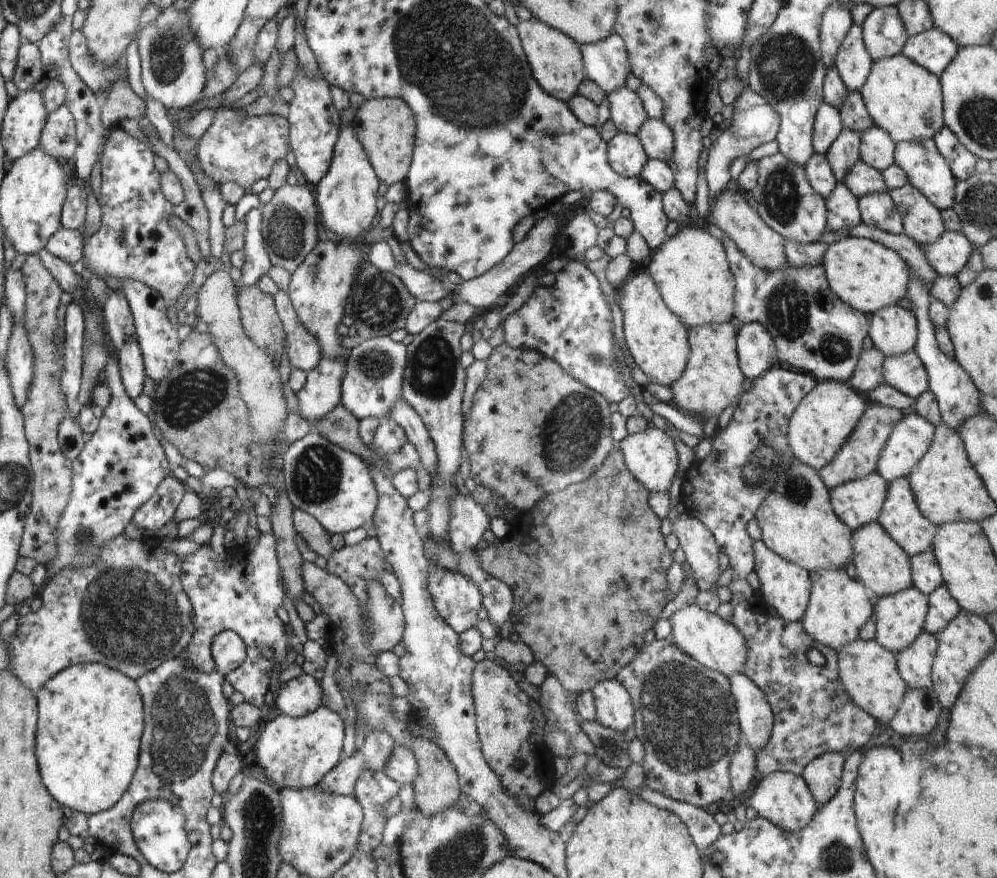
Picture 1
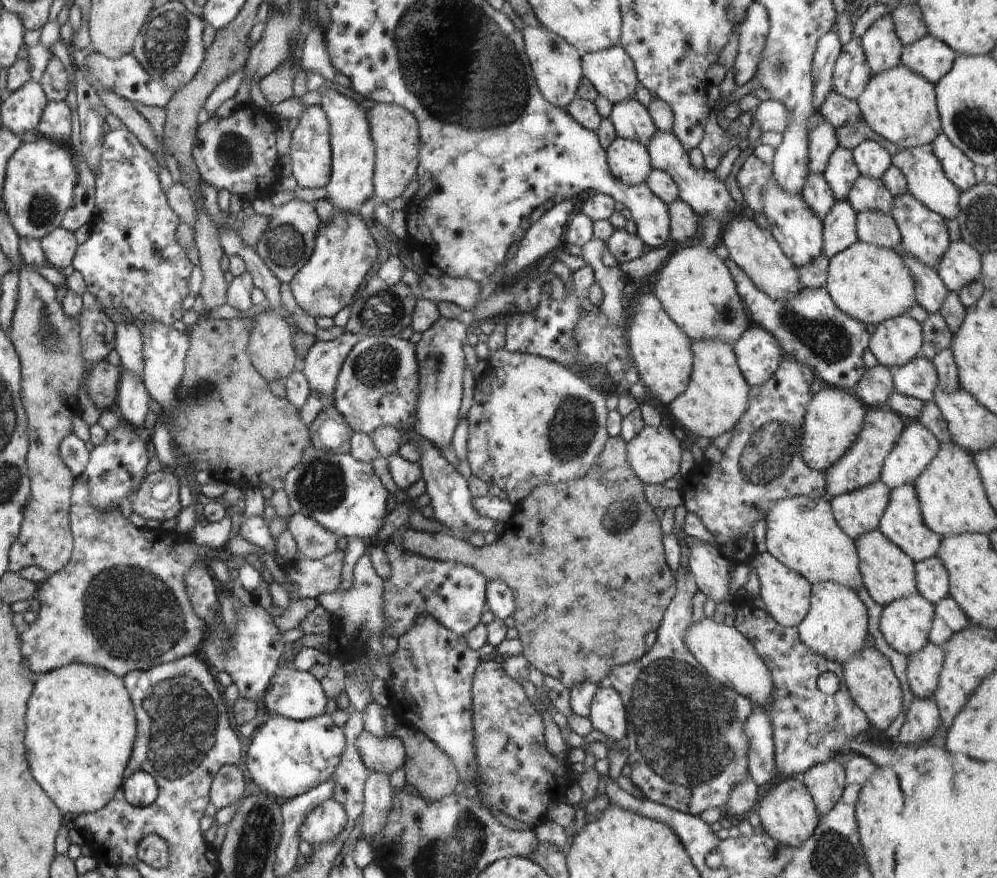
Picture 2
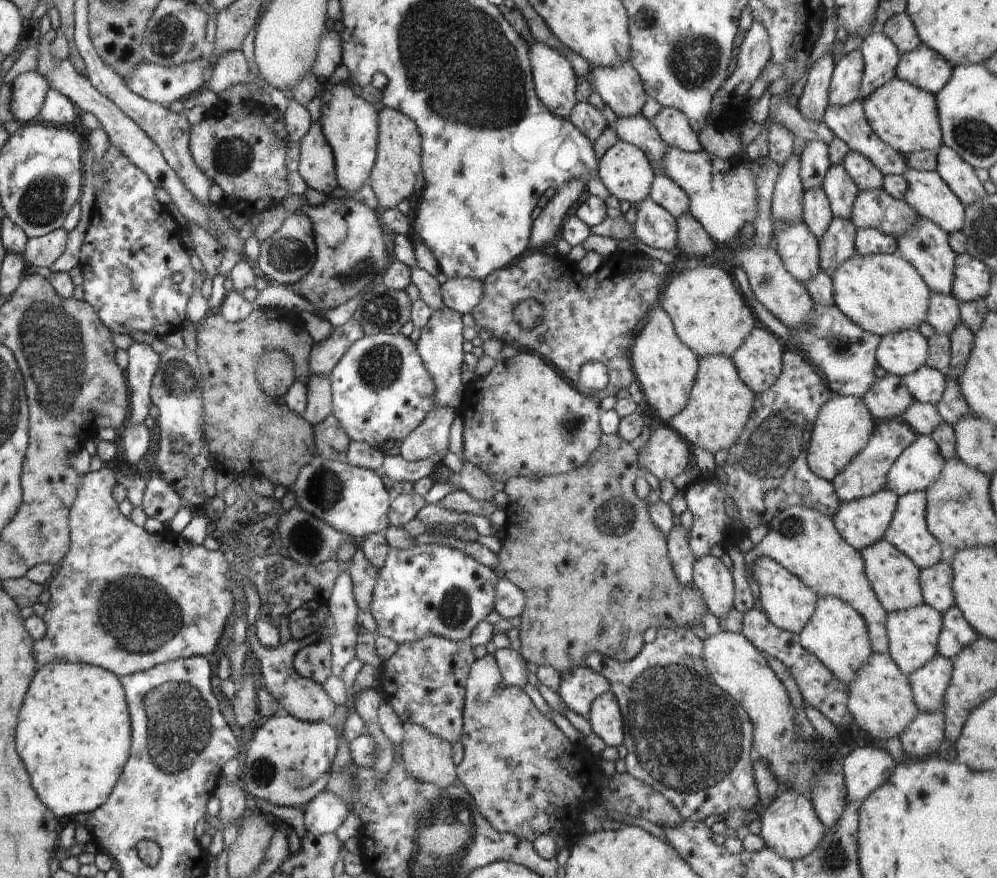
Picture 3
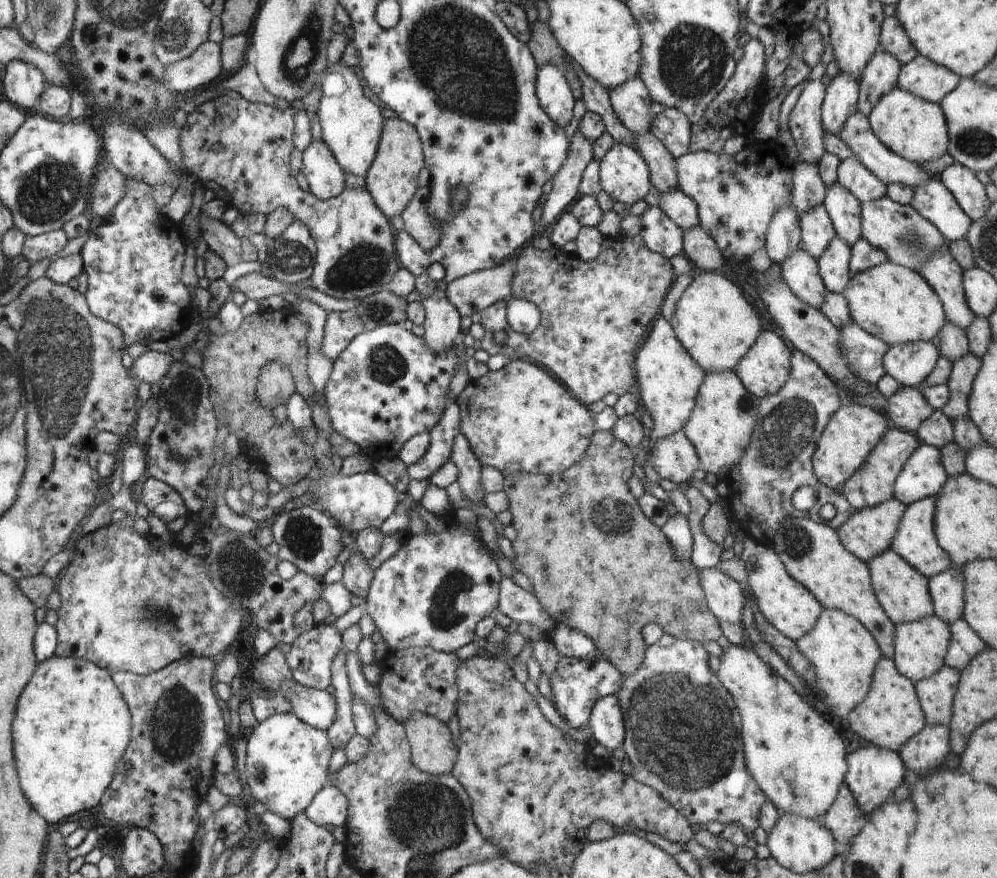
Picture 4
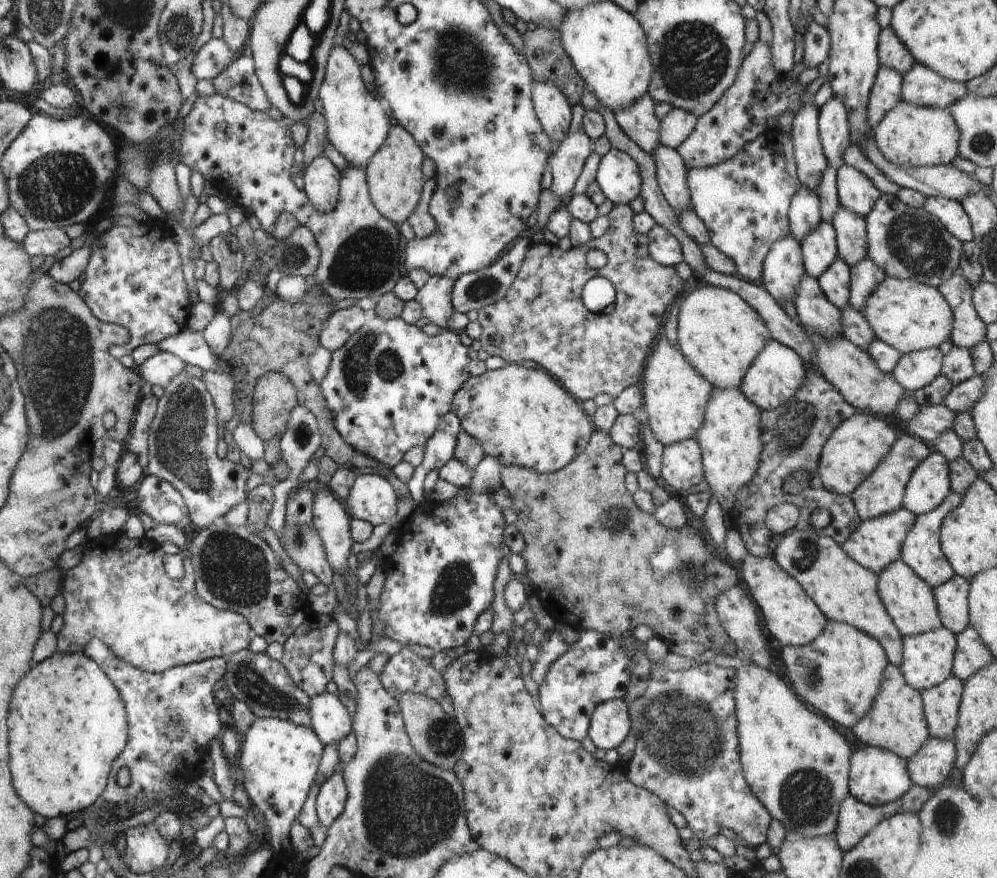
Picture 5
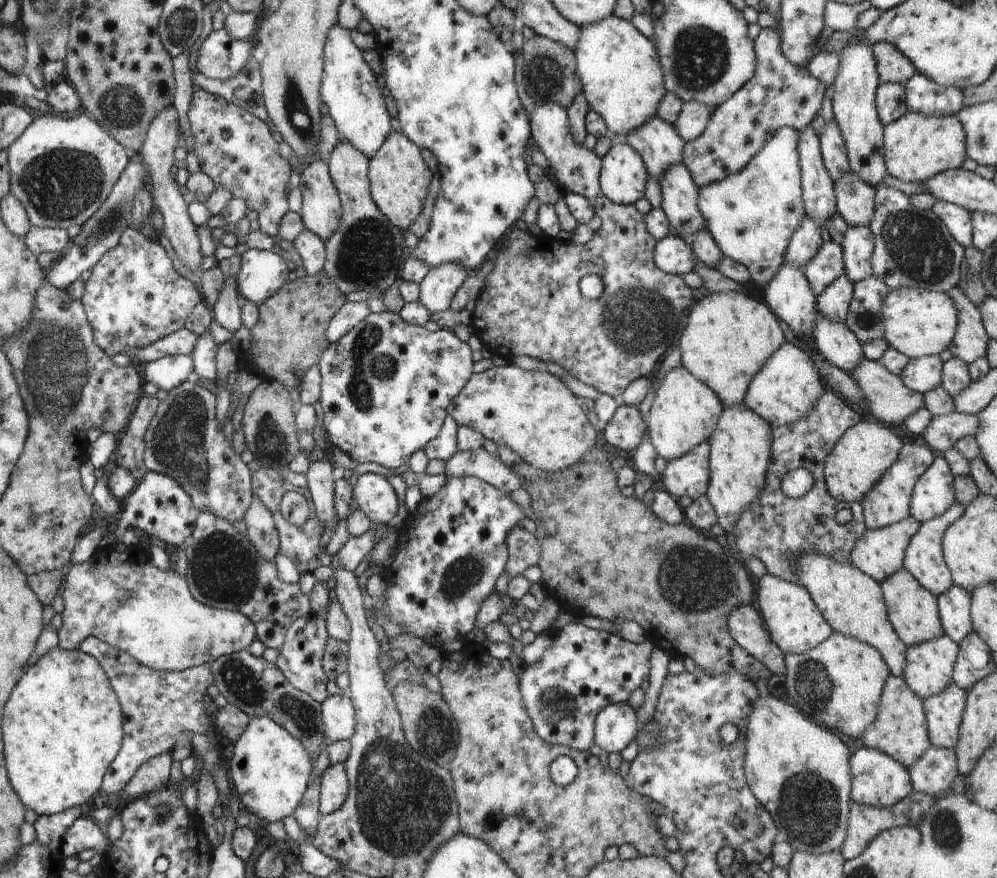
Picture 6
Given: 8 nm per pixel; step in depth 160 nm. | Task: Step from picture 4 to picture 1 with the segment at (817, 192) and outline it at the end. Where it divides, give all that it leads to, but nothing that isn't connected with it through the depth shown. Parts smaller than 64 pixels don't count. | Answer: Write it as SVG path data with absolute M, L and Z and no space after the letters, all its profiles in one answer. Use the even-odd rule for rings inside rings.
M823 102L817 110L813 126L815 152L824 155L834 140L838 138L843 127L838 109Z

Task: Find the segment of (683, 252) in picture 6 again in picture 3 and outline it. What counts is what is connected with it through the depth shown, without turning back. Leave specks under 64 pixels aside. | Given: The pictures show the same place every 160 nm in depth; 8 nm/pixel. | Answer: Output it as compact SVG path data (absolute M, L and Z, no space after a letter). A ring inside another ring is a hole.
M648 195L637 206L633 224L633 237L639 238L650 248L674 250L677 246L676 219Z

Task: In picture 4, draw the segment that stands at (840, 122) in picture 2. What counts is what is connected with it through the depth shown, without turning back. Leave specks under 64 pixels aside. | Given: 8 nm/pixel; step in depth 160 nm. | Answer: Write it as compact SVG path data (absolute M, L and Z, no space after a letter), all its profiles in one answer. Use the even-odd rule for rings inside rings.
M859 111L850 114L850 117L844 122L844 126L842 126L842 130L838 132L837 136L846 144L847 148L852 150L854 158L856 158L869 172L872 172L884 185L892 182L904 184L914 189L914 186L924 184L928 178L936 177L936 175L931 175L926 172L926 170L917 163L910 162L910 160L906 160L906 158L894 154L890 148L886 148L871 130L869 118Z

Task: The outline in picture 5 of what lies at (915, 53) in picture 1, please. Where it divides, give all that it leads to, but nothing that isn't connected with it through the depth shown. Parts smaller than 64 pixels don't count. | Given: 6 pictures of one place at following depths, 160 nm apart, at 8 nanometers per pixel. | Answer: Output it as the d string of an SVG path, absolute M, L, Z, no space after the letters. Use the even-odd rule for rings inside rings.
M917 61L910 72L903 75L901 96L907 104L947 110L952 102L962 100L967 93L964 83L938 76Z

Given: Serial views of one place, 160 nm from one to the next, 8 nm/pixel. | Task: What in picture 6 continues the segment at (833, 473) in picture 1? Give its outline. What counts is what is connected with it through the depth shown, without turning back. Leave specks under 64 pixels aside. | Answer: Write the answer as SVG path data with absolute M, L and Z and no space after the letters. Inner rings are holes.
M918 441L902 445L894 464L882 475L882 478L863 496L859 502L867 529L879 529L900 522L910 516L909 504L916 481L932 464L934 454L930 447Z

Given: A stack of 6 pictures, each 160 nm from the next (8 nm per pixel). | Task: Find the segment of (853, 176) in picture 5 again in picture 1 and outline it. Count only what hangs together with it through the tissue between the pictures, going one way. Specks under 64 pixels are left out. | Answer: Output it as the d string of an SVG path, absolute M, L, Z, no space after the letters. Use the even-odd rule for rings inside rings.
M876 126L867 130L860 137L859 160L868 166L879 170L886 170L894 160L895 142L881 128Z

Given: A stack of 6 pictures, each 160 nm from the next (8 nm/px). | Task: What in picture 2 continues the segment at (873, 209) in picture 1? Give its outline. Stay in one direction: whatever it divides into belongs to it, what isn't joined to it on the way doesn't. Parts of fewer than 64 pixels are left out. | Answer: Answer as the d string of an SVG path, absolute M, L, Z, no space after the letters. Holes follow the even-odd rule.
M878 211L857 214L857 235L863 243L879 247L896 249L901 244L901 234L892 215Z

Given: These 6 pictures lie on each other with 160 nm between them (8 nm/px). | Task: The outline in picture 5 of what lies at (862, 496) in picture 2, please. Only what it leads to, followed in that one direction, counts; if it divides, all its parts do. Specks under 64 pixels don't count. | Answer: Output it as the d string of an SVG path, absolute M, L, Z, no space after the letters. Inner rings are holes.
M900 506L898 510L894 510L890 514L882 514L877 518L863 520L853 534L846 538L846 542L841 545L841 548L854 562L878 575L878 572L885 570L886 566L892 562L901 561L900 550L906 539L906 534L914 525L914 516L912 512Z

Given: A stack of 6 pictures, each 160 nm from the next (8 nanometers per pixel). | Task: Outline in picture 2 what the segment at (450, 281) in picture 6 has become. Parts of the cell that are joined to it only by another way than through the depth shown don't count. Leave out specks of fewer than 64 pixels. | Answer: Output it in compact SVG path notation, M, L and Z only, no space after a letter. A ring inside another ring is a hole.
M464 311L454 318L438 317L432 326L422 333L421 340L415 344L417 349L417 361L420 363L420 400L417 404L417 422L412 431L418 437L425 439L425 442L450 442L458 414L460 414L460 402L462 402L462 370L464 370L464 354L462 354L462 344L466 340L466 328L468 324L475 320L472 311Z

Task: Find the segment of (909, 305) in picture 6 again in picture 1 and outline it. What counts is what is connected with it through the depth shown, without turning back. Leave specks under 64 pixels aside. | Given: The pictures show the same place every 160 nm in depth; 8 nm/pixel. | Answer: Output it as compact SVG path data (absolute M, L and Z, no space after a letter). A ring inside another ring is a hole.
M842 236L830 243L823 256L822 265L834 294L848 306L867 316L883 308L896 305L907 296L909 266L895 251L864 237Z

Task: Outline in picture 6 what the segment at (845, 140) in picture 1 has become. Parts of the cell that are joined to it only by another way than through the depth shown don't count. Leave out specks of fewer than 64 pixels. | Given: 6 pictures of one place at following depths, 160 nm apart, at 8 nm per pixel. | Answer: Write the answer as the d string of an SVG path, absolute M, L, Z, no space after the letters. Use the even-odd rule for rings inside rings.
M848 226L841 242L845 275L850 282L857 283L873 275L871 256L874 241L869 226Z

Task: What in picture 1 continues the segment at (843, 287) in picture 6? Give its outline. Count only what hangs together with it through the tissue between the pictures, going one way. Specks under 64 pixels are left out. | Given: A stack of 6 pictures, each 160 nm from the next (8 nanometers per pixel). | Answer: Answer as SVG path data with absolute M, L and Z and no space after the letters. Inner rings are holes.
M843 182L834 187L832 194L825 202L828 211L828 230L844 234L846 230L850 230L850 227L861 223L857 199Z

